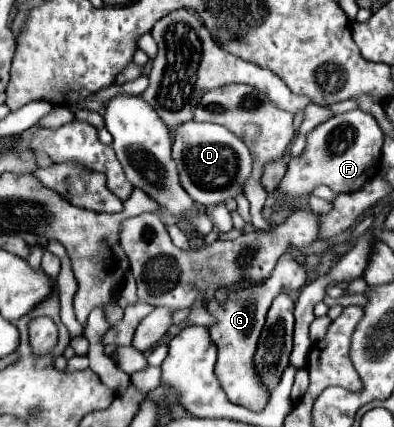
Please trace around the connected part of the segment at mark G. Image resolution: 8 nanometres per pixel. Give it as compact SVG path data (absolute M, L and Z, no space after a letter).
M283 253L277 261L277 267L273 275L259 285L247 287L247 289L235 289L229 291L229 297L225 305L221 305L217 299L205 301L209 313L217 317L217 325L209 327L211 339L217 343L219 359L217 359L217 379L227 393L231 403L239 403L251 411L263 411L263 407L269 401L269 393L261 383L257 383L257 375L253 375L253 351L257 349L259 333L265 325L265 315L273 303L273 299L283 291L299 291L307 283L307 271L305 267L291 255Z

